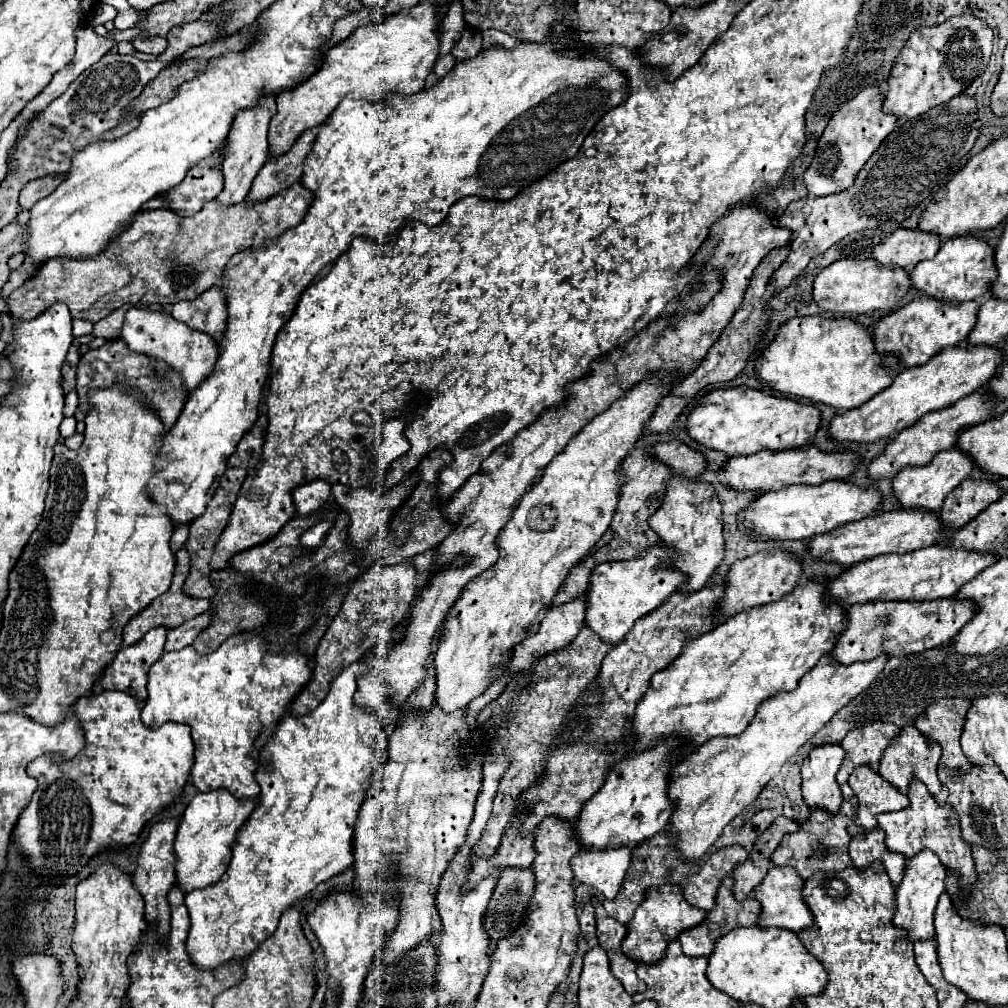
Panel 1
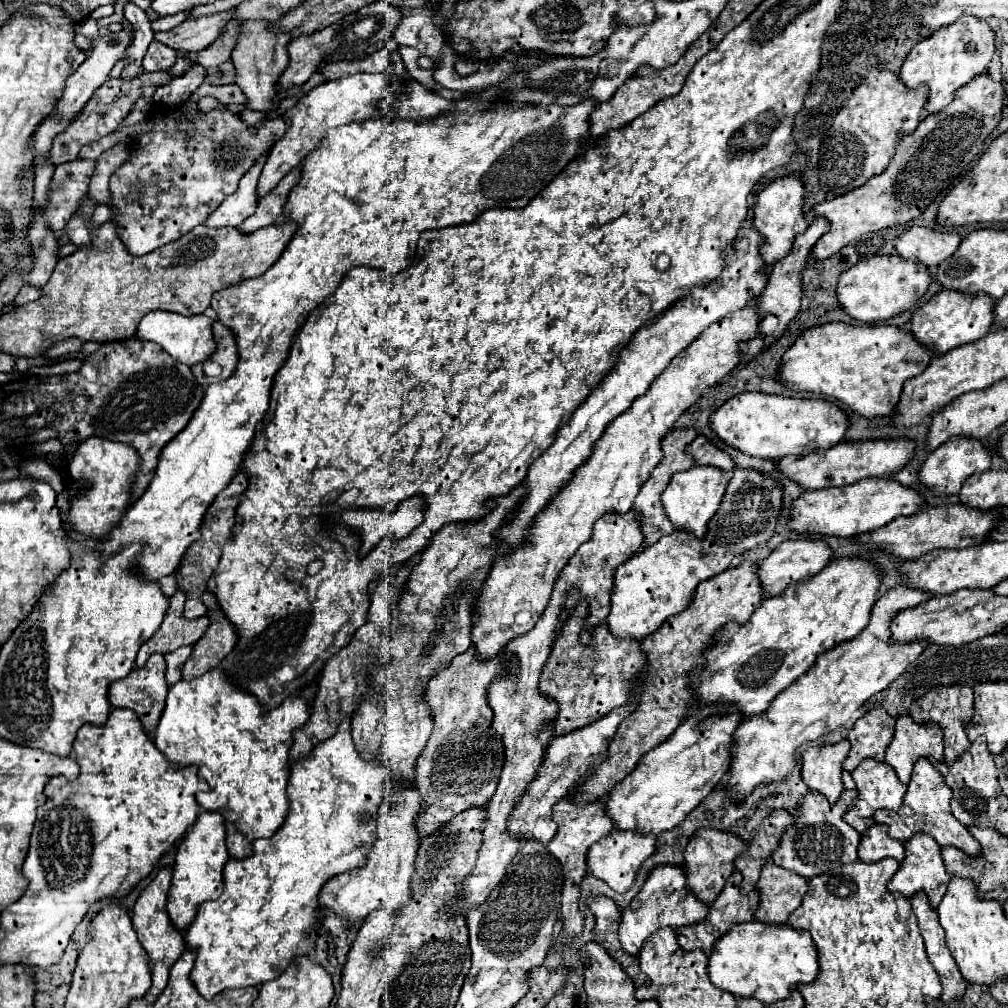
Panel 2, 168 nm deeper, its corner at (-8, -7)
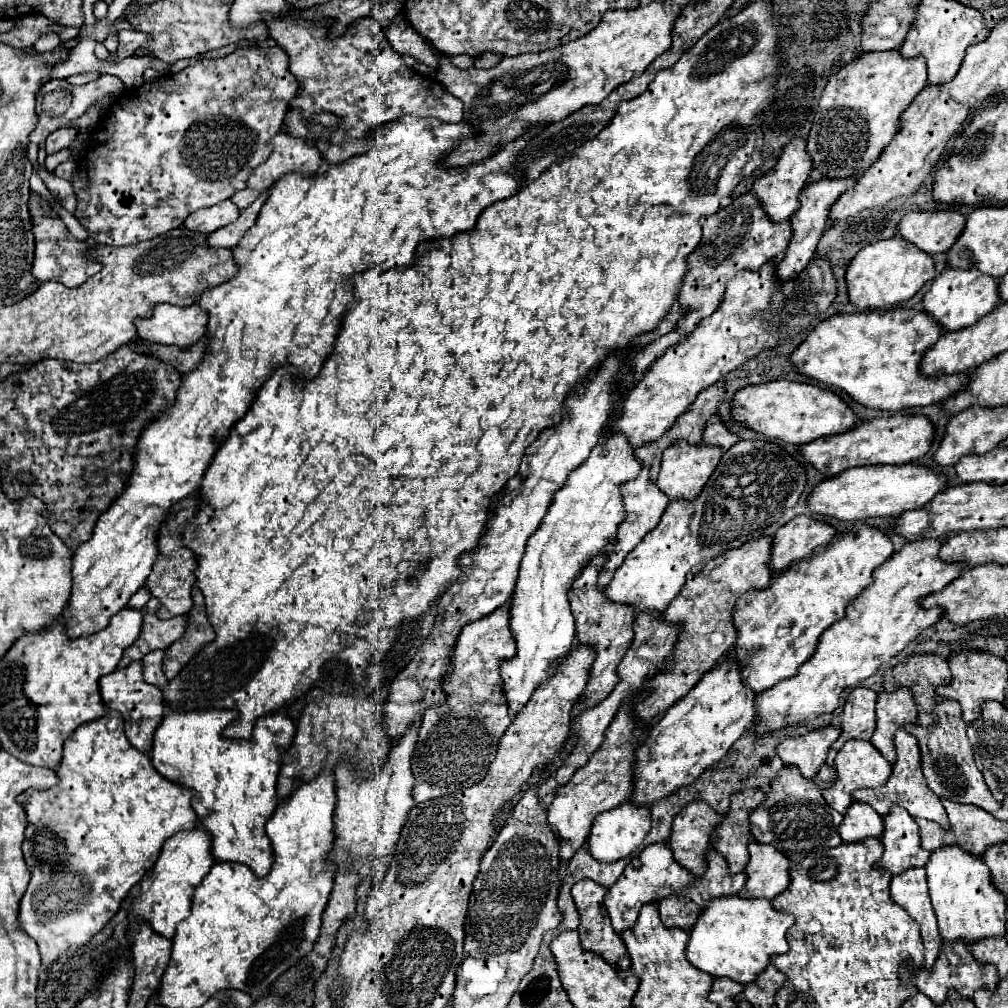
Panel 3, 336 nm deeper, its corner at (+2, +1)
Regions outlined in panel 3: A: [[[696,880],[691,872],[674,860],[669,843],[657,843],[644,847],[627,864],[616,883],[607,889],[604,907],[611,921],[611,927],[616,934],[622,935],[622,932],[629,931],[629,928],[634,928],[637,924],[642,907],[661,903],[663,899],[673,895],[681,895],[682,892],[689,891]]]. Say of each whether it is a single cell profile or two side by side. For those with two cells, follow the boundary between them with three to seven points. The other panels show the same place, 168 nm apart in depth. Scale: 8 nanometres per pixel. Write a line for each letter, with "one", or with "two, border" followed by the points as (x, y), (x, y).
A: one

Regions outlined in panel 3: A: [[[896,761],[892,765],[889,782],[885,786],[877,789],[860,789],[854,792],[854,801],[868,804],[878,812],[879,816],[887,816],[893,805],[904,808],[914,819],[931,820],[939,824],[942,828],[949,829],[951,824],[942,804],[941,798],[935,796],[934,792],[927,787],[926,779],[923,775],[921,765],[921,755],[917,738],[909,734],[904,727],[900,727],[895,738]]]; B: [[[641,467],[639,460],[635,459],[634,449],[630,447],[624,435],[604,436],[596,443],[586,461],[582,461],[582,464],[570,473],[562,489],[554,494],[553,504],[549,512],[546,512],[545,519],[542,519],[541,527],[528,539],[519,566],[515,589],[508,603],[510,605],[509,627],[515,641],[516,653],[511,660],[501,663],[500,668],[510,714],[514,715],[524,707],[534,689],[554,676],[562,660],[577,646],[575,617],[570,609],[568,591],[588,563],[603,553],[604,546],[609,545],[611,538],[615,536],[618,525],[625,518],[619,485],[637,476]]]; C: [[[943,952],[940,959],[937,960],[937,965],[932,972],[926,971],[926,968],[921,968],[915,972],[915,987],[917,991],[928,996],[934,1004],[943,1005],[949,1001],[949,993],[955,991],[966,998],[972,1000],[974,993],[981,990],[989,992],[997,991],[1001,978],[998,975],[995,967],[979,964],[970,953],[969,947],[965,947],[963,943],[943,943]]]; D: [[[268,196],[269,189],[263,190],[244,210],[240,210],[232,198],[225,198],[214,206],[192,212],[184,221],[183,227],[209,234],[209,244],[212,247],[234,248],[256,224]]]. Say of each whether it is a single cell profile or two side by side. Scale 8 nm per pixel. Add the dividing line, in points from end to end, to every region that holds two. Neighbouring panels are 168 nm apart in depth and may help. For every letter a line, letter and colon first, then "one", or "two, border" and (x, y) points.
A: one
B: one
C: one
D: two, border (241, 210), (235, 219), (218, 227), (209, 235)

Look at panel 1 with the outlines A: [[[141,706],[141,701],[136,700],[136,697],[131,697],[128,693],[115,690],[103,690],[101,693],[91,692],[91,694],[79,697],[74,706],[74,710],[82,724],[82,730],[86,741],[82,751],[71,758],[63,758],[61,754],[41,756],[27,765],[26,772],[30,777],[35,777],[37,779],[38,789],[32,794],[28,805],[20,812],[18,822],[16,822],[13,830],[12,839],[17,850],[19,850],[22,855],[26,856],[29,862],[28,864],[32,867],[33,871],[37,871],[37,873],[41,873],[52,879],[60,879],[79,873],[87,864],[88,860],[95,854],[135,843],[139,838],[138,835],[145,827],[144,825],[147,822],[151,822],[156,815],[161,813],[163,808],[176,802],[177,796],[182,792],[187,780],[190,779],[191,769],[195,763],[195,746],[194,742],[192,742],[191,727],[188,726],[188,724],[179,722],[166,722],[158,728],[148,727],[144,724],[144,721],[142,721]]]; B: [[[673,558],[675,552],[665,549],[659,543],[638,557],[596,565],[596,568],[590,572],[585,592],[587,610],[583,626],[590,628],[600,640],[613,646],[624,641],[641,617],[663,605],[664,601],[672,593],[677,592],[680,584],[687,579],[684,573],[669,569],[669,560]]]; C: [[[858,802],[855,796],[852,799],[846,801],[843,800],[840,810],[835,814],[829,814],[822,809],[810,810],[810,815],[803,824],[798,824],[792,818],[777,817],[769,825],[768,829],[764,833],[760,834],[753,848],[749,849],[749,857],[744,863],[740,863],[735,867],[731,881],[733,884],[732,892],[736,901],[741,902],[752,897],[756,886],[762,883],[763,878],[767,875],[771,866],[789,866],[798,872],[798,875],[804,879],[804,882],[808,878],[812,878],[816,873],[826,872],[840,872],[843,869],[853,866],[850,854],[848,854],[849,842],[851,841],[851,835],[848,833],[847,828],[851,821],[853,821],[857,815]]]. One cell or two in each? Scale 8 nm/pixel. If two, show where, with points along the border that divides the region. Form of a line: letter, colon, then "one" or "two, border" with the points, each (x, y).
A: one
B: one
C: two, border (800, 825), (781, 839), (770, 856), (772, 864)

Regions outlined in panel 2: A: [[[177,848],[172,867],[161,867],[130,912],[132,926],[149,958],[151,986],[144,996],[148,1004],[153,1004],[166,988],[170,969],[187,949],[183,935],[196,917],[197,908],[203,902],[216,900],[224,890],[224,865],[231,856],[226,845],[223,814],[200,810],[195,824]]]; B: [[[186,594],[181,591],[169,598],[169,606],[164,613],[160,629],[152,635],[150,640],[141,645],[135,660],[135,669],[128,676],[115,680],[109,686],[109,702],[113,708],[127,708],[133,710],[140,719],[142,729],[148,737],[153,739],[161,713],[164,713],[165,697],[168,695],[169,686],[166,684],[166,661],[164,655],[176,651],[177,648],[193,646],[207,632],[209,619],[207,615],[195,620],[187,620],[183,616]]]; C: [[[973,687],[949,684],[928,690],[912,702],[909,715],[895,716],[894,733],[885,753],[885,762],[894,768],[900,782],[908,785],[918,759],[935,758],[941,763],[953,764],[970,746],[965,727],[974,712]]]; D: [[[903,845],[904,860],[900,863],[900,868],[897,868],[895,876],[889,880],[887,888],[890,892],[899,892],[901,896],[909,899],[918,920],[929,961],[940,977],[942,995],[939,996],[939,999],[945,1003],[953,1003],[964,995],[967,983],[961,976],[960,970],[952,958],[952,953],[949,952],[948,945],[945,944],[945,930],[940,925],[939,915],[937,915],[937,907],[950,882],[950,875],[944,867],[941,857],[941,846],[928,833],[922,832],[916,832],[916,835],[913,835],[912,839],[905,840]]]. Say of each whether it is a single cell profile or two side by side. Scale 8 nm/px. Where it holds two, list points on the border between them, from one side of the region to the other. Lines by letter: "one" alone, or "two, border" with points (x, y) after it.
A: two, border (171, 867), (166, 911), (170, 921), (183, 932)
B: two, border (163, 655), (156, 652), (141, 667), (136, 668)
C: two, border (908, 715), (916, 722), (934, 722), (938, 726), (942, 733), (944, 761)
D: two, border (909, 899), (916, 892), (923, 892), (927, 896), (928, 901), (936, 907)

